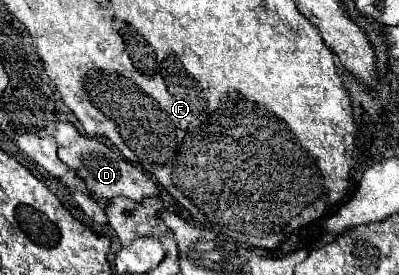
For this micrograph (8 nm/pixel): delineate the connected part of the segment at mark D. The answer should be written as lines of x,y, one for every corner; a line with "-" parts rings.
50,123
46,129
40,131
40,135
48,135
58,143
58,159
66,163
86,183
88,193
96,201
112,199
118,195
130,197
134,201
142,201
144,197
158,197
158,187
148,175
144,175
138,165
132,165
118,151
106,147
102,141
80,135
72,123

